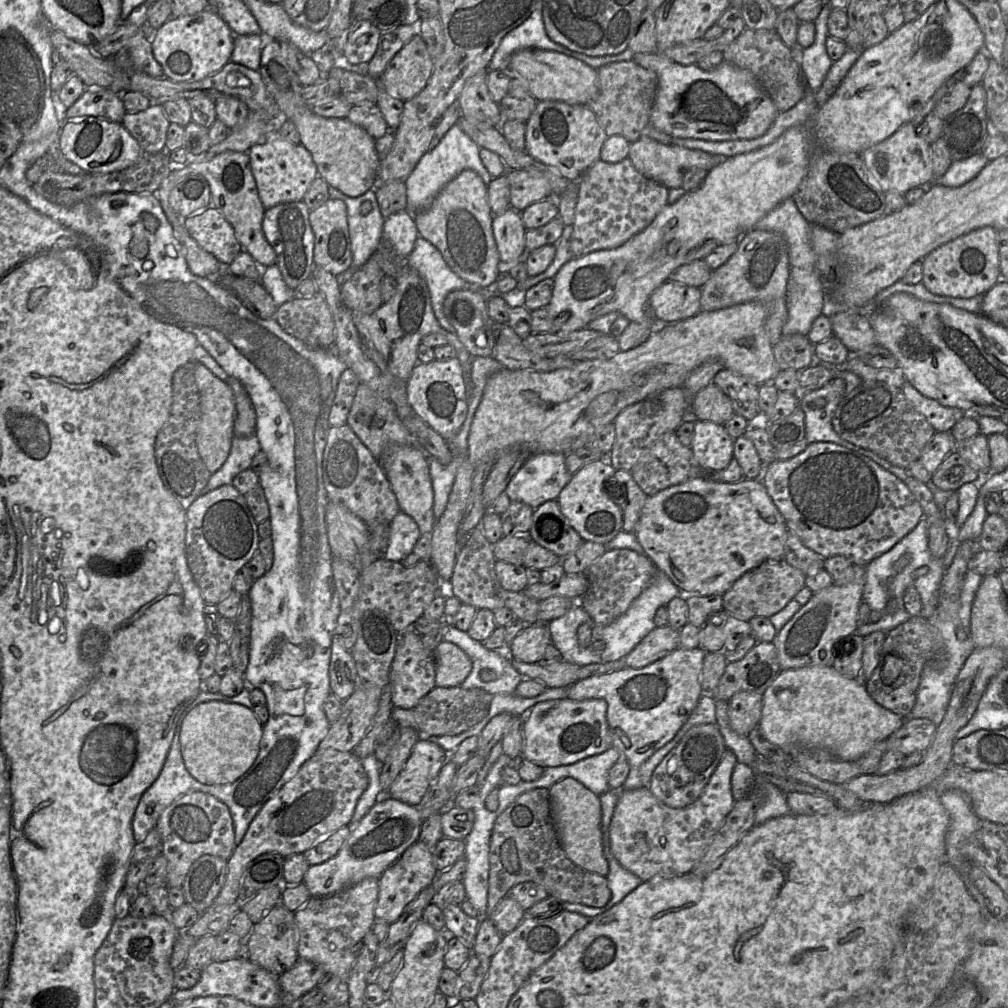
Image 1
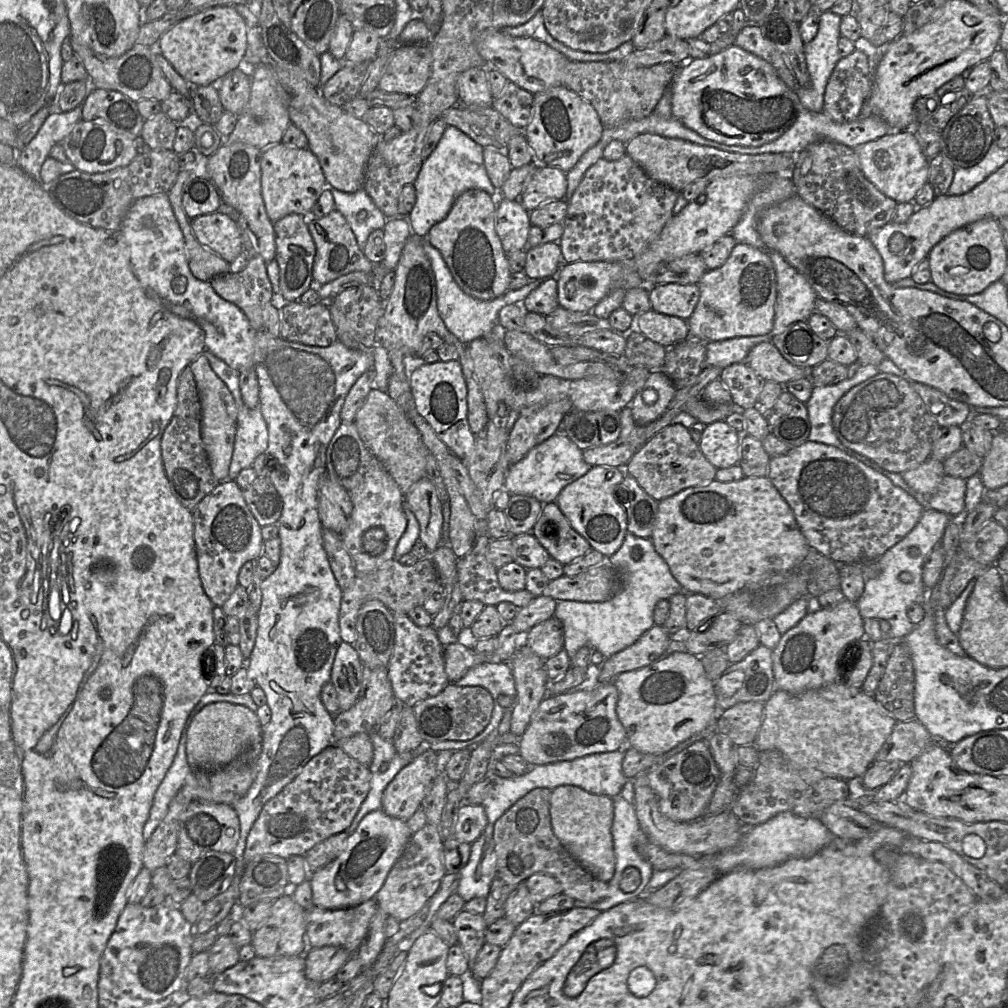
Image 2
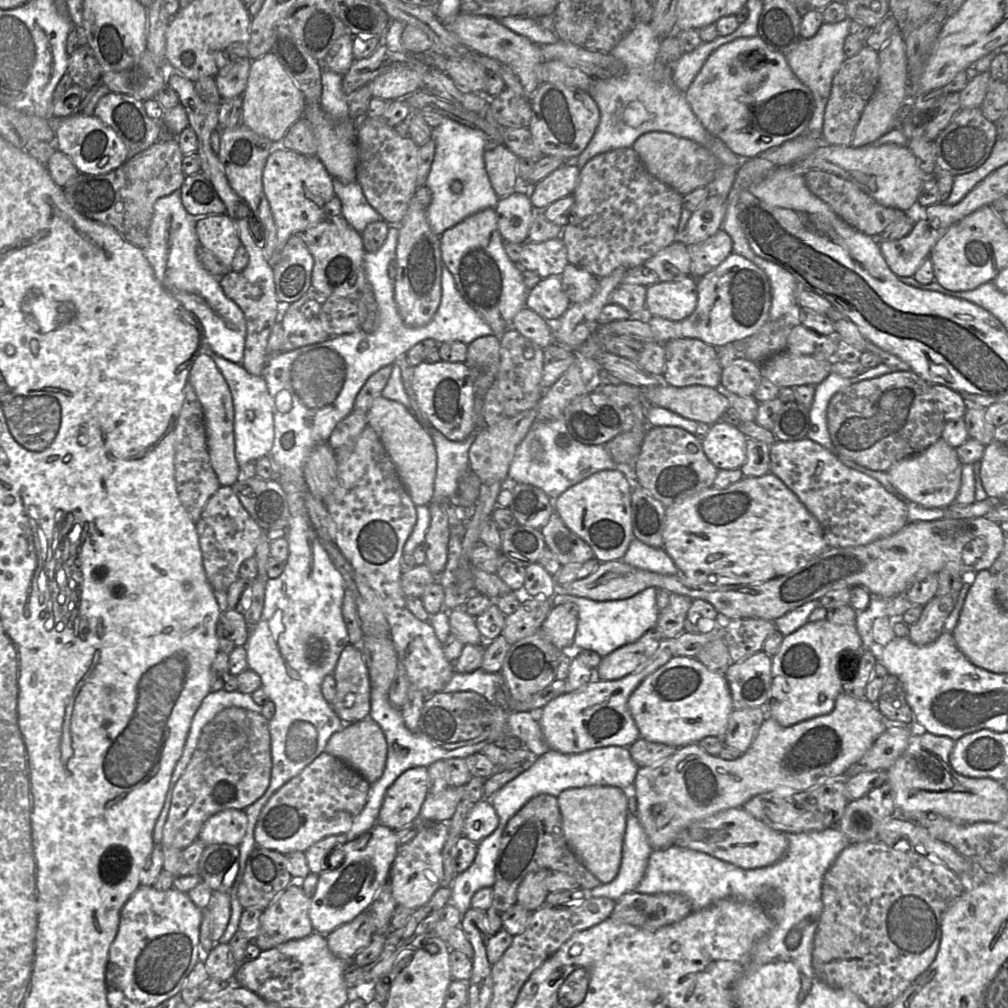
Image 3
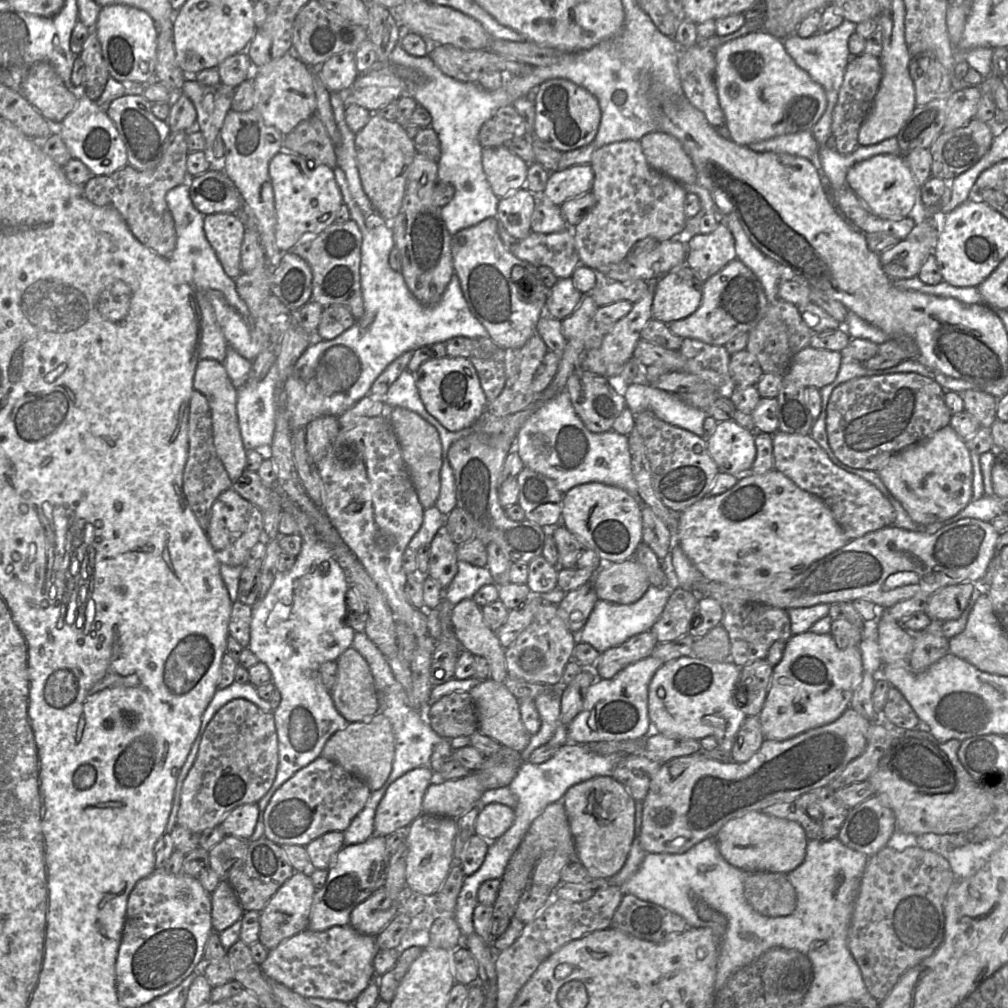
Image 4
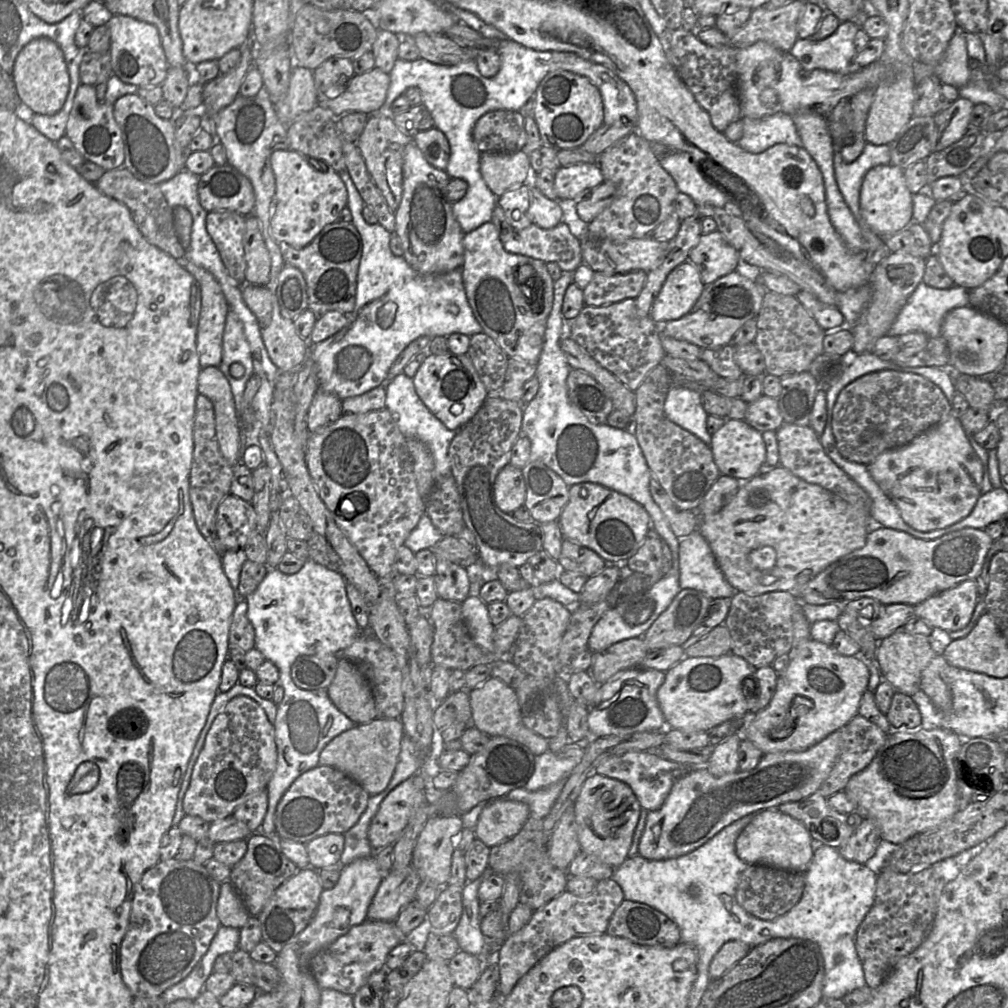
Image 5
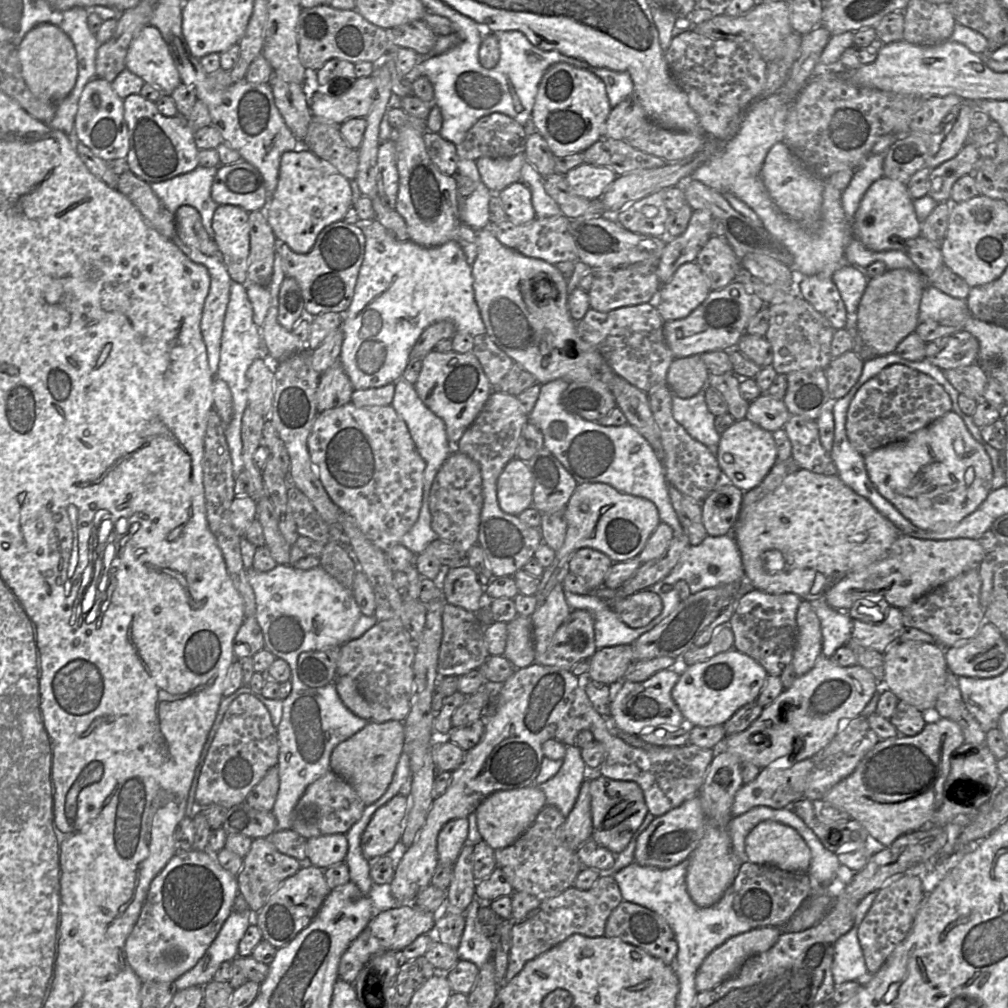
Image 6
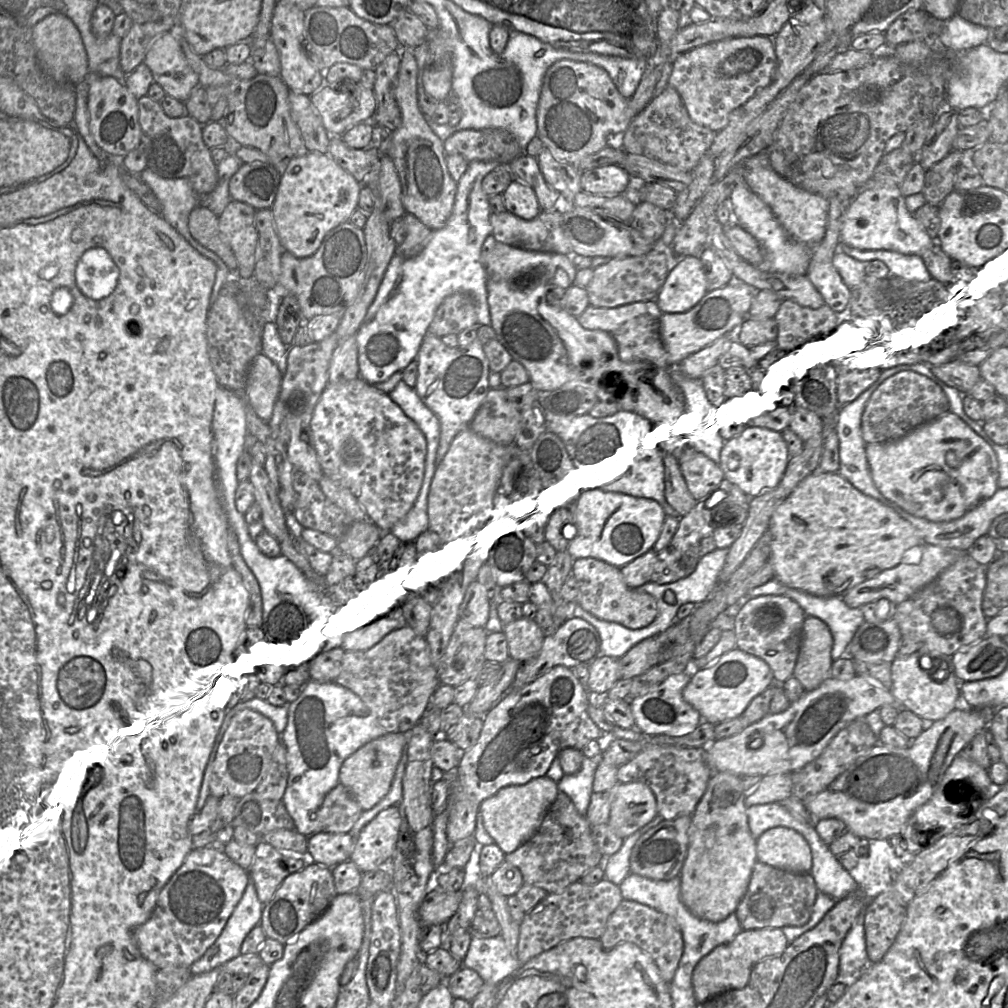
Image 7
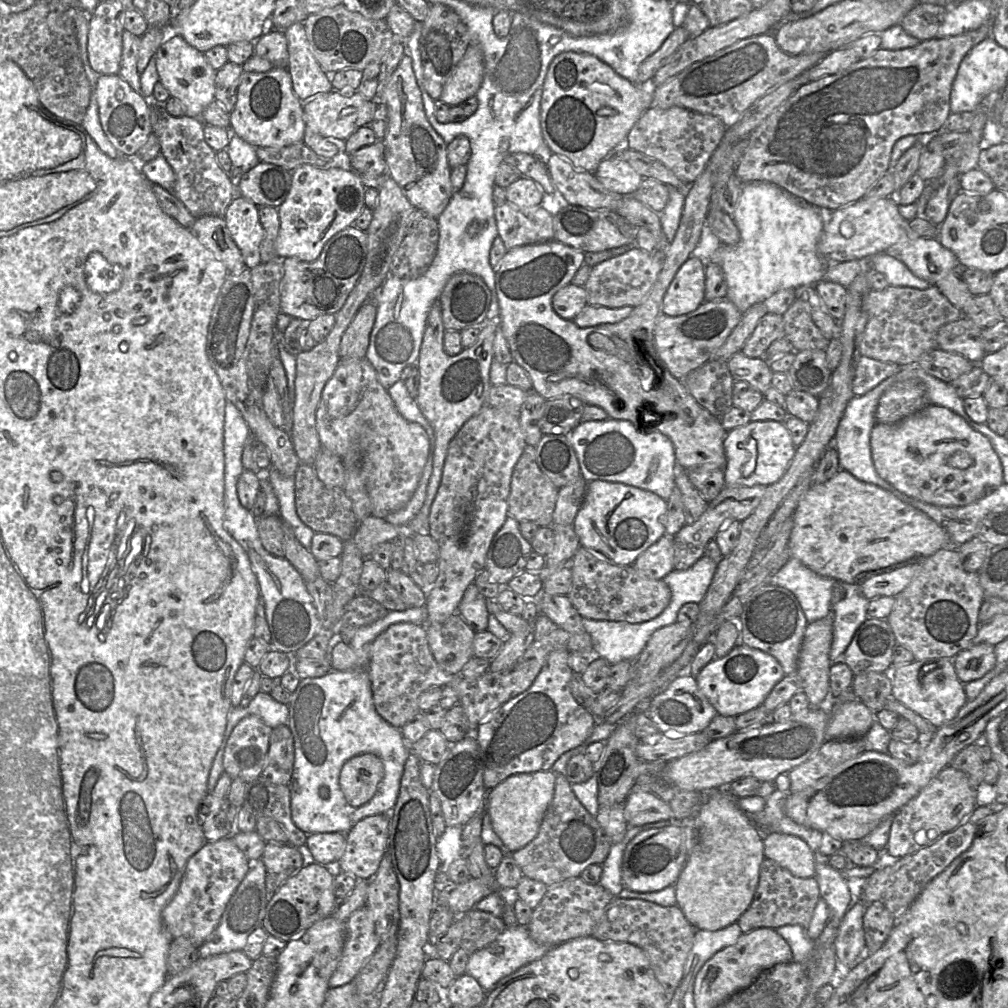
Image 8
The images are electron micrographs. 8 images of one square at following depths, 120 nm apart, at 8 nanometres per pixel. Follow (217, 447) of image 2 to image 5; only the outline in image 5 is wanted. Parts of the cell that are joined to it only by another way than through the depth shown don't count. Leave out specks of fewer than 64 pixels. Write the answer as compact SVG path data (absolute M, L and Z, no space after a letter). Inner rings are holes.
M219 367L202 368L198 375L198 392L213 404L215 431L219 450L234 467L241 462L243 434L236 416L230 385Z

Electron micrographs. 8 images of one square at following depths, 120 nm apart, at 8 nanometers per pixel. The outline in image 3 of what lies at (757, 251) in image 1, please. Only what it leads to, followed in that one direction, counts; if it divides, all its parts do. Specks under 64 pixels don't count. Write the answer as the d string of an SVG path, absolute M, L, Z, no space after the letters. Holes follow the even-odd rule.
M736 252L696 283L697 305L692 314L679 323L679 336L721 347L746 340L770 320L772 296L769 279L763 270Z

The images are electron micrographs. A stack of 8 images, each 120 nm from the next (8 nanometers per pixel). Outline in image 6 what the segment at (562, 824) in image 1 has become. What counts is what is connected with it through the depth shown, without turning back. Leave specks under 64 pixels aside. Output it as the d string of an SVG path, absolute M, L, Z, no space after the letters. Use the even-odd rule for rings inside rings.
M598 774L590 782L590 797L593 825L591 838L613 854L618 855L627 847L648 813L643 791L633 781L613 780Z

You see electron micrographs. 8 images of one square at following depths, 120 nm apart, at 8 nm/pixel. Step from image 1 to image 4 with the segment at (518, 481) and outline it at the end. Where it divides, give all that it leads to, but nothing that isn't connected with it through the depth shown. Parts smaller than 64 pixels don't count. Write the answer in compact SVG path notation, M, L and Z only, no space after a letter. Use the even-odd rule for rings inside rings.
M566 390L544 403L539 403L537 409L518 431L514 450L518 452L524 467L553 479L562 493L579 484L600 482L620 487L632 495L641 506L646 505L638 492L633 476L627 435L619 434L613 430L600 433L588 430L575 412Z

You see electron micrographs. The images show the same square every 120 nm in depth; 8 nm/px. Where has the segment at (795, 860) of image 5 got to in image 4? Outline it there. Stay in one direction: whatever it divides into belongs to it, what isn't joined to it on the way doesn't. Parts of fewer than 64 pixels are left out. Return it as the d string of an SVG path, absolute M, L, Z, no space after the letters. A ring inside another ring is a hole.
M750 811L727 822L715 835L719 851L732 866L744 871L789 873L805 858L808 838L803 827L794 821Z

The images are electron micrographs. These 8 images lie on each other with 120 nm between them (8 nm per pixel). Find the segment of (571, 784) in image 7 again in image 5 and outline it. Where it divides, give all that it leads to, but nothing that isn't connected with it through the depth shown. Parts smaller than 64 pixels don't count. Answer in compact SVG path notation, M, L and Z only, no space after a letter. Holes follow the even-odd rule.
M563 778L554 784L537 791L528 791L525 788L517 788L508 792L504 798L526 803L529 806L530 816L543 819L551 810L559 797L567 778Z

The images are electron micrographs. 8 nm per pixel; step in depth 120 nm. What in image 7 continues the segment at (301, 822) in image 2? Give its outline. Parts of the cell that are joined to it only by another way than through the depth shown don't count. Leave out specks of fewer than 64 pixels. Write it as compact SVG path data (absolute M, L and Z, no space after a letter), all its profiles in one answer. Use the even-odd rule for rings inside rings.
M338 783L329 791L315 813L321 832L348 833L361 814L361 807L349 791Z

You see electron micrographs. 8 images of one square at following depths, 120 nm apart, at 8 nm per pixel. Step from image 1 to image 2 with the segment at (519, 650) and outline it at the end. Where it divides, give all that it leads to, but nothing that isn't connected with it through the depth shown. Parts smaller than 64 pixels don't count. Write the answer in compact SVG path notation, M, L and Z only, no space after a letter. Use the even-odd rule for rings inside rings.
M553 616L532 627L523 635L522 643L543 660L547 660L564 648L563 625Z

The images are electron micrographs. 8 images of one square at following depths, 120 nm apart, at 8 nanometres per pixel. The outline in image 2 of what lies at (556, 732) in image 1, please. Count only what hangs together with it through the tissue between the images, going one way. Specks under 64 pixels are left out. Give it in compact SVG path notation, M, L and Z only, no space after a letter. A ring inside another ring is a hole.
M601 681L592 689L546 696L532 715L526 731L520 737L519 754L531 766L539 766L570 761L594 753L617 751L620 745L626 744L626 732L616 714L617 701L618 690L611 681Z

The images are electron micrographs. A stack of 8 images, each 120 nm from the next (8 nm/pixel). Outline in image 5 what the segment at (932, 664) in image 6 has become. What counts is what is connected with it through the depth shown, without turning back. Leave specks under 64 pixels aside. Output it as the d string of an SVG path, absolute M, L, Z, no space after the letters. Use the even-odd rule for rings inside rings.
M901 629L878 643L876 661L882 680L891 684L896 692L911 697L921 689L922 672L935 655L927 636L911 634Z

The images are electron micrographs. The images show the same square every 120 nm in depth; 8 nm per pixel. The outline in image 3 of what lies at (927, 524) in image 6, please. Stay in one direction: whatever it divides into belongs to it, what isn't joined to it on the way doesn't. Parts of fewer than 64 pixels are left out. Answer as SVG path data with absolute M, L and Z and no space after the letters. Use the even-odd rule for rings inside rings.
M940 438L922 452L895 463L887 474L890 483L908 500L925 508L948 508L959 492L962 467L956 448Z

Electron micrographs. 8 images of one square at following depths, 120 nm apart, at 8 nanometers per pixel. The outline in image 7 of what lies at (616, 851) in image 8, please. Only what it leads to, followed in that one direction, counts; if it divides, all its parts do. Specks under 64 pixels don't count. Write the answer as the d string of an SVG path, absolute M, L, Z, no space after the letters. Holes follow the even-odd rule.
M657 815L649 823L624 839L621 848L615 854L608 858L604 858L602 868L606 880L618 886L622 883L622 881L631 873L630 855L635 843L643 834L654 828L654 826L658 825L661 821L664 821L664 819Z

